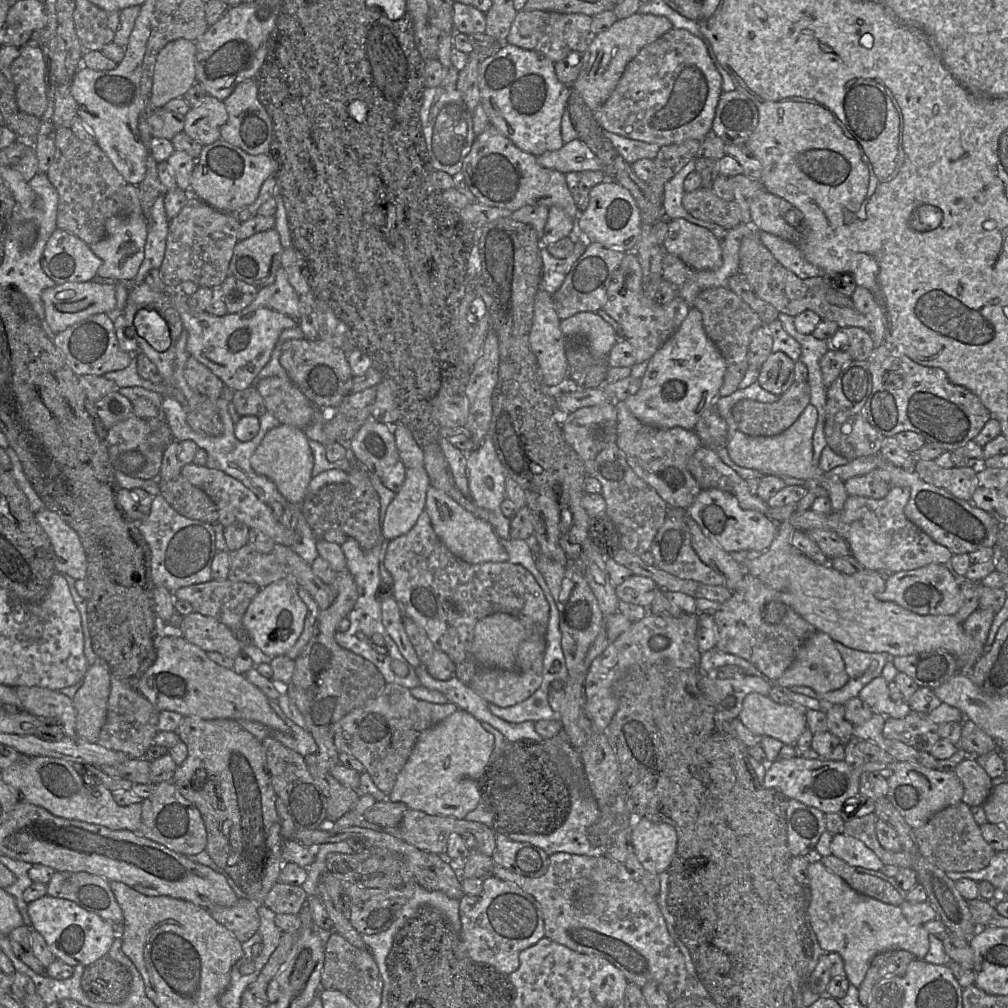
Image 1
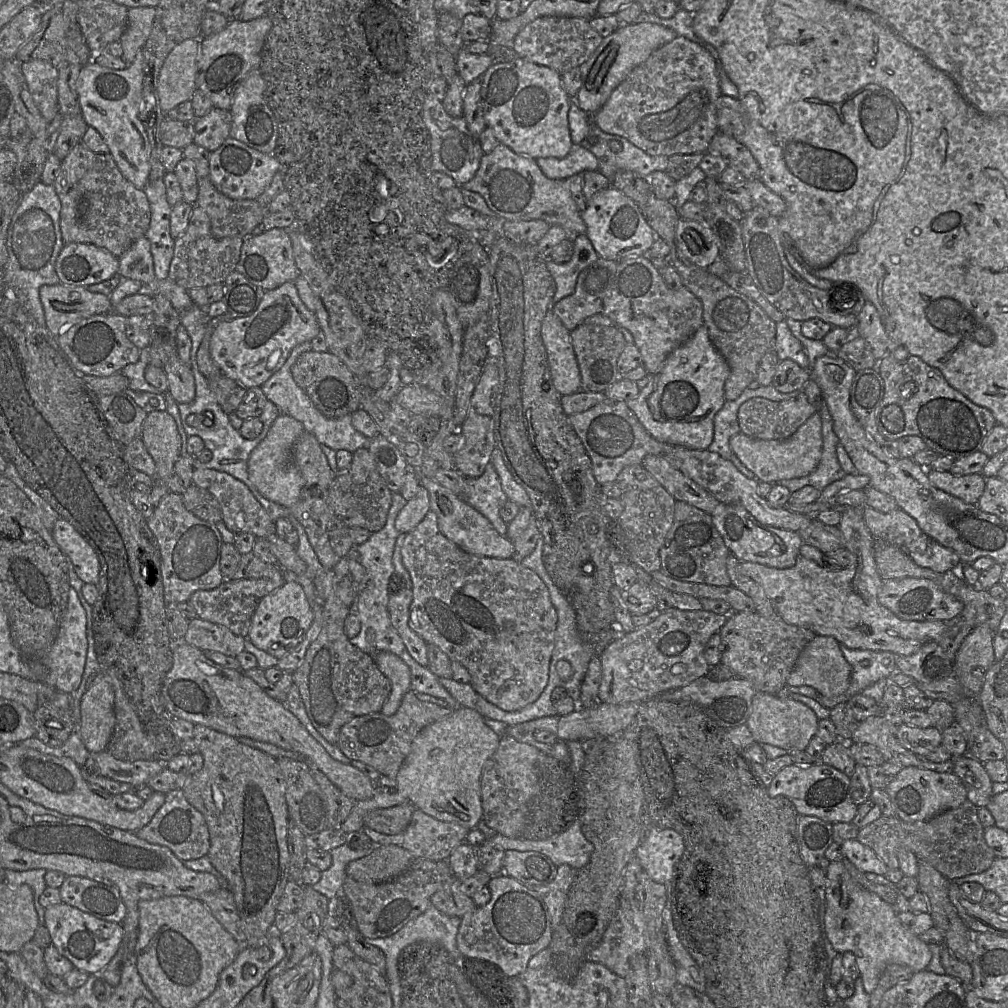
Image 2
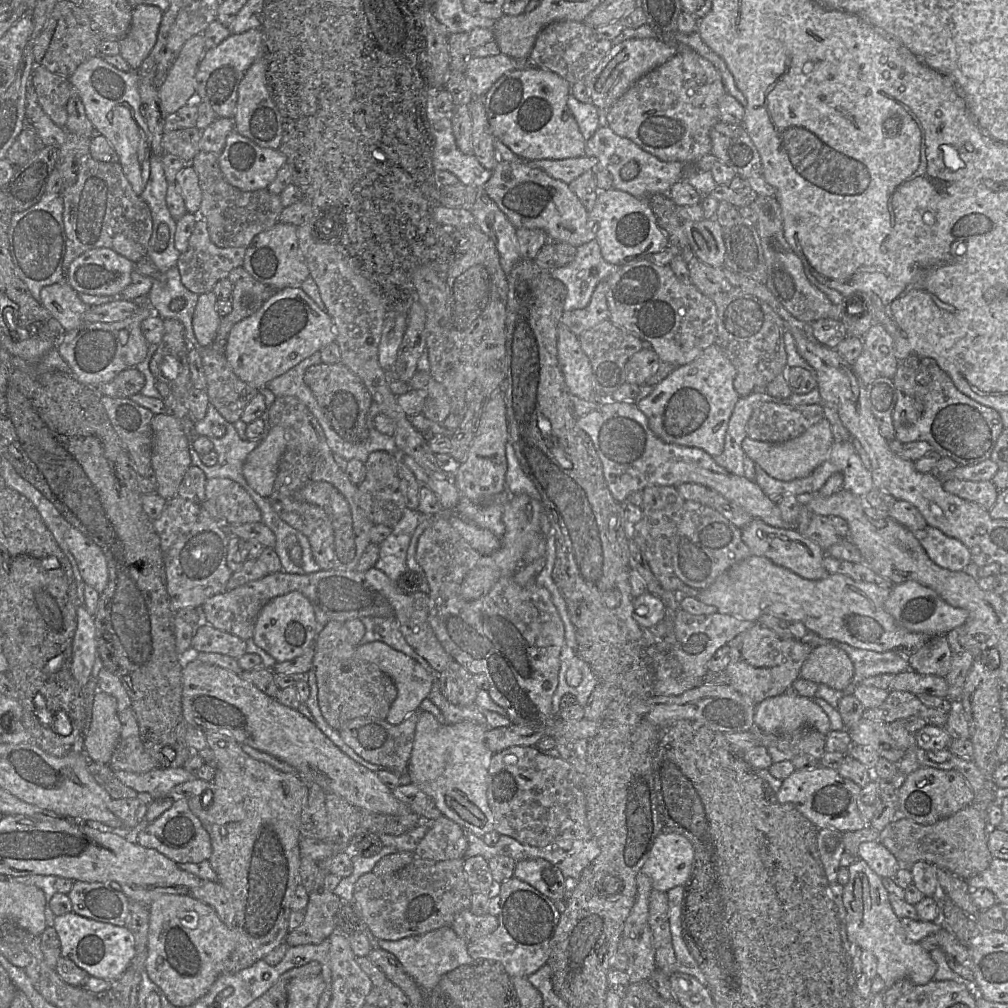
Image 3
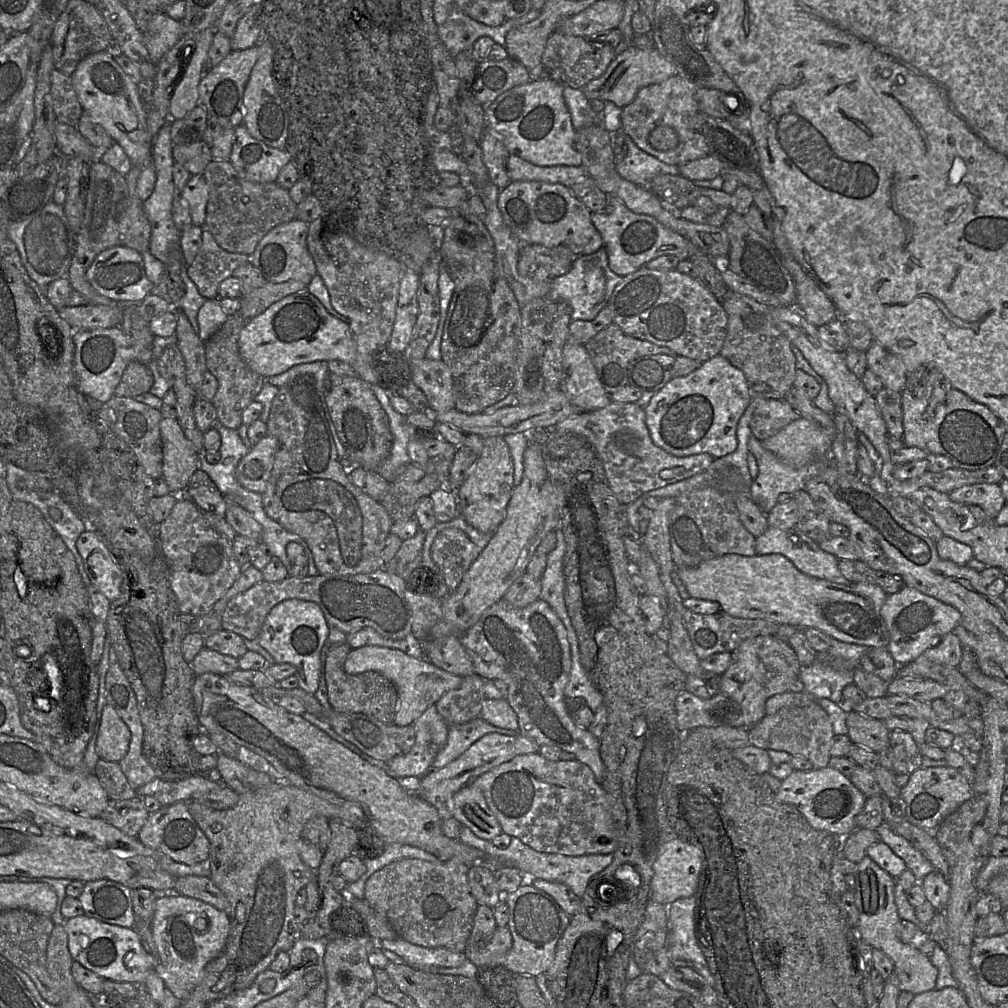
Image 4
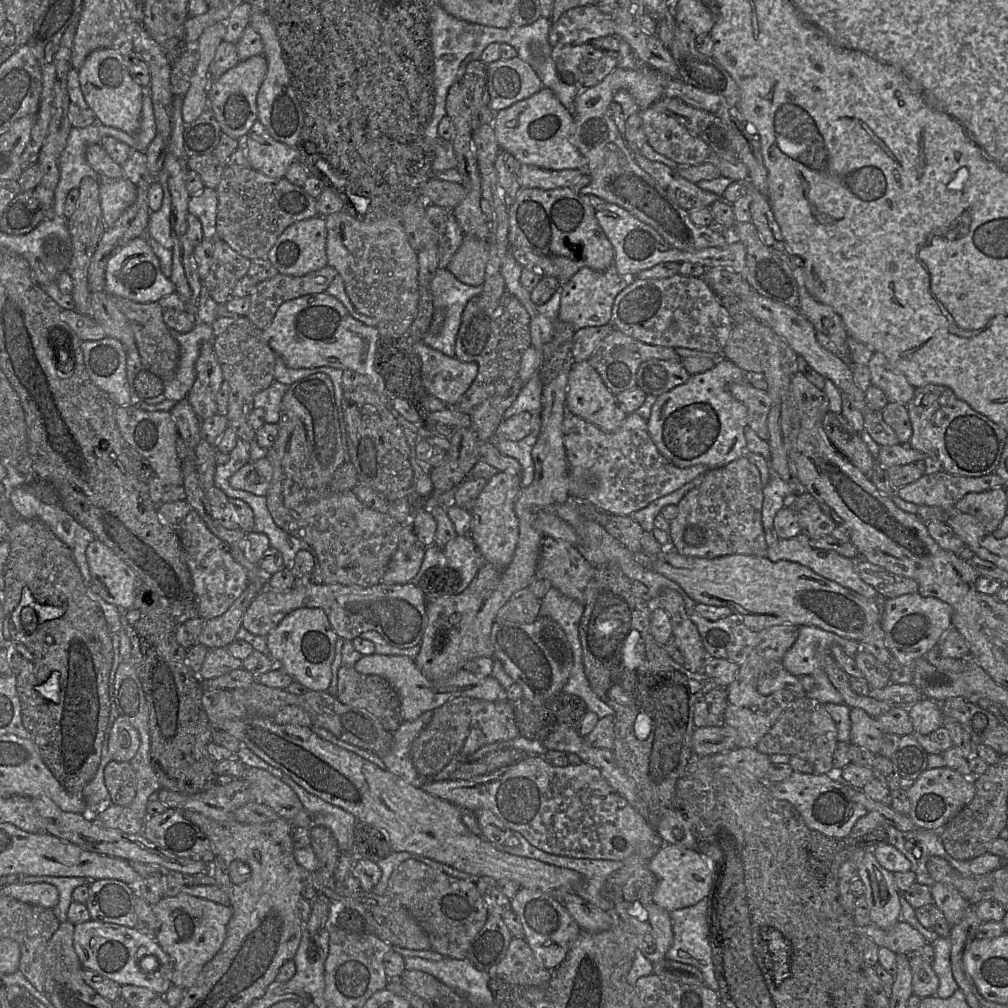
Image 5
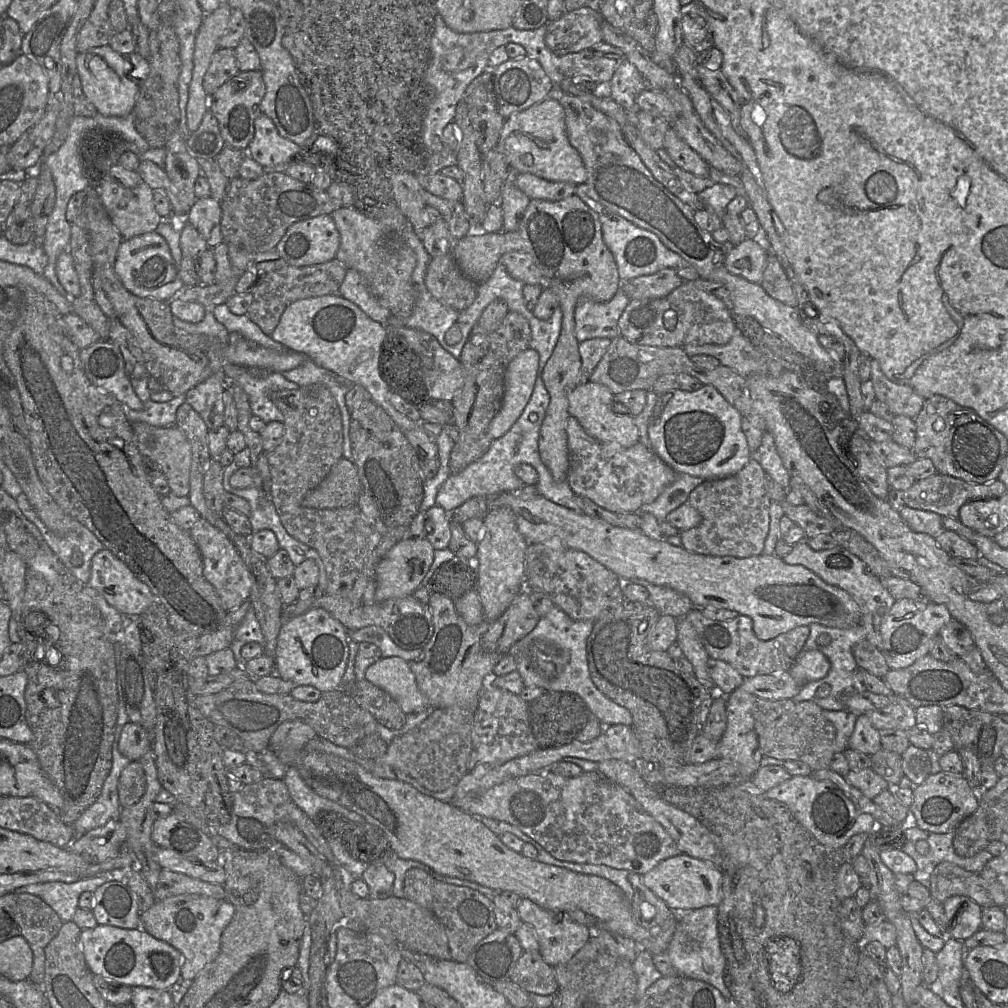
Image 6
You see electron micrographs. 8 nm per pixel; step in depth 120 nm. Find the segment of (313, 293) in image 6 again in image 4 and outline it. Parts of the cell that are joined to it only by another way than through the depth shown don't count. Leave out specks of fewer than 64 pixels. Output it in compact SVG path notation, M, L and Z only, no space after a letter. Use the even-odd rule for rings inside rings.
M301 281L266 282L262 287L254 289L248 295L240 297L241 308L239 314L246 320L251 320L282 298L307 289L307 285Z

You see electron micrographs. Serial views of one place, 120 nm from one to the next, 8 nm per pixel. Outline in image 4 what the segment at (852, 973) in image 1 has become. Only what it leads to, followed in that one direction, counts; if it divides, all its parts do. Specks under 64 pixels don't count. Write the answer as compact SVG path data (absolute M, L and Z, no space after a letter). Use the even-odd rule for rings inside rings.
M865 856L857 864L854 876L856 881L855 904L859 914L856 932L859 938L874 949L881 950L892 960L894 973L898 979L898 988L901 991L917 995L934 990L938 970L931 963L929 957L912 945L904 943L898 935L900 918L894 898L895 879L869 856Z

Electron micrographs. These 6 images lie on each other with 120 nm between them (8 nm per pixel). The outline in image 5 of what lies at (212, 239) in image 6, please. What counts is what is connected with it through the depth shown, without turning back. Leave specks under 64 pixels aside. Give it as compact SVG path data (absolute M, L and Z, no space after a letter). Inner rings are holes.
M204 187L197 194L190 196L188 212L196 216L202 225L203 238L213 240L216 237L216 213L218 198L216 190Z

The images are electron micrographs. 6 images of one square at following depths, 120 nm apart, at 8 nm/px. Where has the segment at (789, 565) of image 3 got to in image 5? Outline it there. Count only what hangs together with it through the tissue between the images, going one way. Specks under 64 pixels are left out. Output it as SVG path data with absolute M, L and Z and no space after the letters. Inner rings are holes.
M802 533L789 539L779 538L773 545L768 546L766 556L773 562L779 560L797 562L826 579L834 581L864 597L874 598L878 596L878 592L859 576L855 560L842 556L833 550L820 550L812 547L810 539Z

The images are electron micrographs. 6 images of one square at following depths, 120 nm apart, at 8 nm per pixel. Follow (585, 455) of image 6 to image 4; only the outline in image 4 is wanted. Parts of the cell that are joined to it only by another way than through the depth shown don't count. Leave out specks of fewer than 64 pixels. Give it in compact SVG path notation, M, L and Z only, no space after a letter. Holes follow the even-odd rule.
M611 401L607 406L563 419L557 431L574 433L587 440L599 454L609 486L621 504L633 503L645 493L706 471L714 461L708 453L674 456L658 447L646 425L644 408L637 403Z

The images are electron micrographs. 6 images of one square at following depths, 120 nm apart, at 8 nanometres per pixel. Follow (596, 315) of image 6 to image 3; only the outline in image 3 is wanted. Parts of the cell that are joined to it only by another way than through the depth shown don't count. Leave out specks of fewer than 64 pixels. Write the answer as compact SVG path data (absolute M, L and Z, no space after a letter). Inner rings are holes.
M596 238L576 247L576 256L572 262L550 271L567 288L565 311L585 308L596 286L613 275L616 268L616 265L603 258Z

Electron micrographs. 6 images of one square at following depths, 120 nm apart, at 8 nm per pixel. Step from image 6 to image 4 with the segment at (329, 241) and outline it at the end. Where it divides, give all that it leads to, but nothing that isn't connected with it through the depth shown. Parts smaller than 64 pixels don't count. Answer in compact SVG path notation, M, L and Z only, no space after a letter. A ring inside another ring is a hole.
M294 219L271 229L257 244L249 261L267 282L301 281L308 284L317 274L316 265L307 247L309 223Z

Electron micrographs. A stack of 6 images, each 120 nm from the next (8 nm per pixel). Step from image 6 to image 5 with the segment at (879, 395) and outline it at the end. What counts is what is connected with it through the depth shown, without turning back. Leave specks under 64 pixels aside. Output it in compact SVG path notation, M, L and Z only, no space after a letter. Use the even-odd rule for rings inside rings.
M873 352L867 366L870 370L872 385L880 388L886 394L889 402L906 406L913 398L915 387L903 374L890 366L883 353Z

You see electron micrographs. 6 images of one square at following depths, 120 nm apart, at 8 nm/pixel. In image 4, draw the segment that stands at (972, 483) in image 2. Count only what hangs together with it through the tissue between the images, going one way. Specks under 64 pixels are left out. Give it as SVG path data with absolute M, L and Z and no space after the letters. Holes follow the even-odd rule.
M997 483L964 485L953 490L949 497L956 503L979 506L993 520L1006 502Z

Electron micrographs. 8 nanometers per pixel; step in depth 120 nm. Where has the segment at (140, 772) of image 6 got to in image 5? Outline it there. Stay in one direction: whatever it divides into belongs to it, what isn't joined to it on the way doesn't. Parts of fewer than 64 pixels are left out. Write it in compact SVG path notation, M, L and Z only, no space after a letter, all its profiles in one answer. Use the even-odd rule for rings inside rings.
M110 761L104 769L112 804L129 806L136 796L136 776L129 762Z

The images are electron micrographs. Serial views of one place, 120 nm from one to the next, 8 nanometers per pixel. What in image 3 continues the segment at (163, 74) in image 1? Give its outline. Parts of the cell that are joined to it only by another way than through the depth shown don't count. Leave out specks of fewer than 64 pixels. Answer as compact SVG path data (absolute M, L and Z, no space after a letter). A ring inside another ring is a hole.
M202 34L191 37L182 47L158 91L166 114L176 112L198 97L196 72L205 51Z

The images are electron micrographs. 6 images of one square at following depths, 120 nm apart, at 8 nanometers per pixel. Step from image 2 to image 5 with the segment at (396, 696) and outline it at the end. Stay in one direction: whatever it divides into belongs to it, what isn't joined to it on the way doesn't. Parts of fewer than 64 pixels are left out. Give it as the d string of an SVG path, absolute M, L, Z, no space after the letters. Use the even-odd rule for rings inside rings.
M377 653L363 655L355 663L354 669L361 674L379 675L389 682L399 696L404 721L414 721L424 712L434 711L450 699L456 697L466 696L485 701L507 699L506 689L491 675L478 677L462 669L447 679L433 681L428 679L417 667L414 660L408 656L381 655Z

